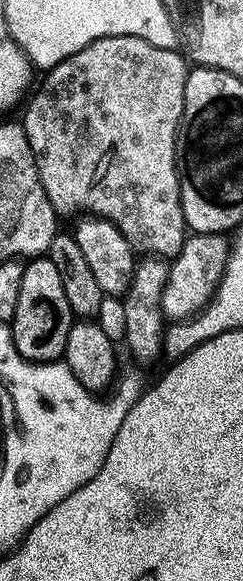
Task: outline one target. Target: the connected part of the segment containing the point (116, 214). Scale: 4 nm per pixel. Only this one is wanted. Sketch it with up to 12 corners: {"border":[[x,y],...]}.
{"border":[[99,38],[23,123],[58,217],[187,237],[180,51]]}

